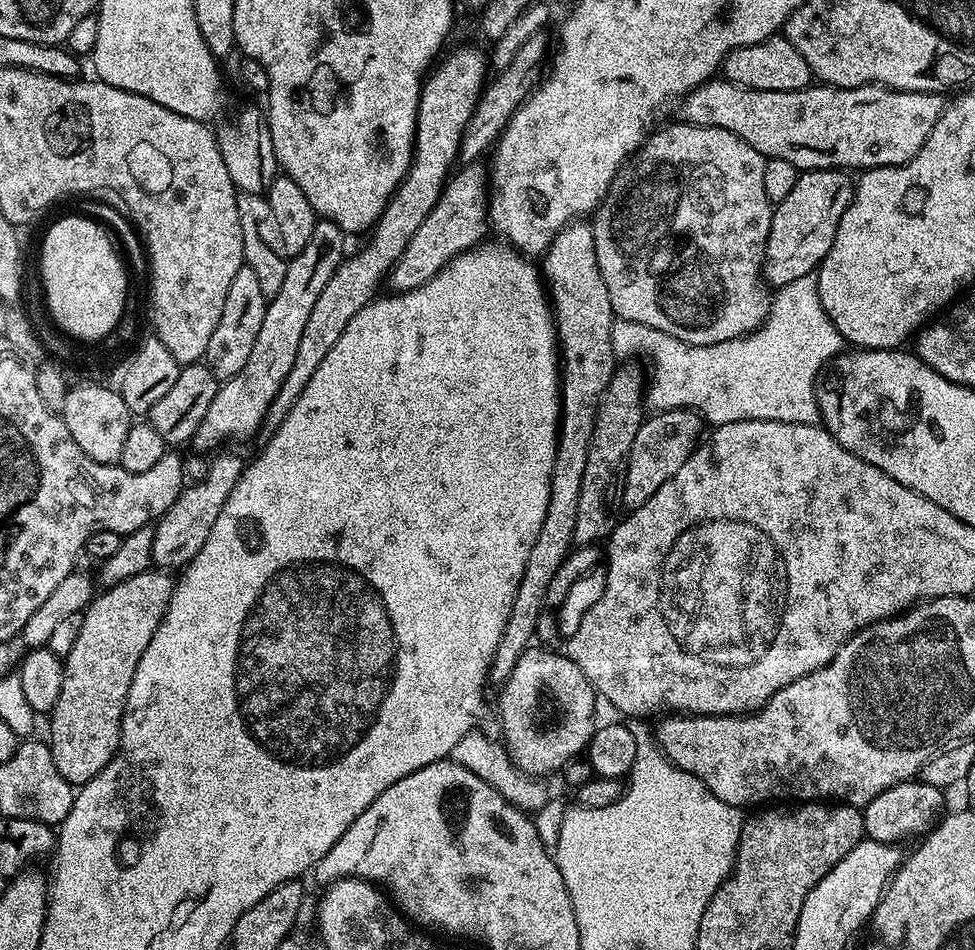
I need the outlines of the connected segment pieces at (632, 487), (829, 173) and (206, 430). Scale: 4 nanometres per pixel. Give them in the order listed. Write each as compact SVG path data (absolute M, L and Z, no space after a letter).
M691 408L656 412L645 419L638 434L634 434L634 446L630 446L628 469L624 475L622 490L625 509L631 510L650 502L650 498L658 494L658 486L678 474L682 462L686 462L686 458L690 458L690 454L698 447L698 441L701 439L700 424L702 425L700 413L692 411Z
M835 168L801 171L794 182L794 190L790 190L790 194L786 194L786 198L782 198L782 202L775 205L762 265L763 279L773 289L785 288L790 282L794 282L794 278L813 275L819 269L834 242L838 222L842 218L842 214L846 214L846 206L850 206L852 201L854 180L853 177L848 176L851 175L847 171Z
M317 219L314 234L310 234L310 242L306 242L302 254L288 260L286 279L278 289L278 294L274 294L274 298L268 302L268 309L262 318L262 330L258 330L258 339L254 341L254 346L250 350L250 358L246 358L246 366L242 366L242 370L238 370L234 378L221 383L220 389L214 394L214 402L210 402L210 410L206 410L206 418L202 418L196 435L190 441L191 447L219 449L224 446L219 444L224 444L227 440L244 440L247 436L255 437L259 433L266 410L270 410L270 402L274 402L274 394L278 394L278 386L282 386L286 374L290 374L290 366L294 366L298 342L302 338L306 321L310 318L310 310L314 310L314 301L318 298L318 294L322 294L326 282L330 282L330 274L334 274L334 270L338 270L338 266L346 258L344 240L346 234L337 224Z

